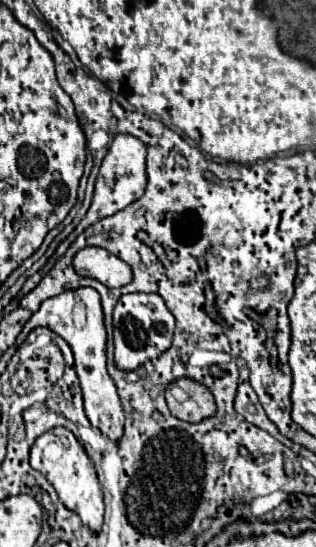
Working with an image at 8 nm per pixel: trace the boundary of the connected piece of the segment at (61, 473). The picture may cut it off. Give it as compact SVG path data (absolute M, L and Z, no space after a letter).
M53 427L53 429L45 431L43 435L39 435L31 447L31 467L45 475L45 479L55 487L63 505L67 509L75 511L91 531L101 529L103 509L105 509L101 483L97 479L95 467L87 455L85 447L77 441L77 437L69 429Z

